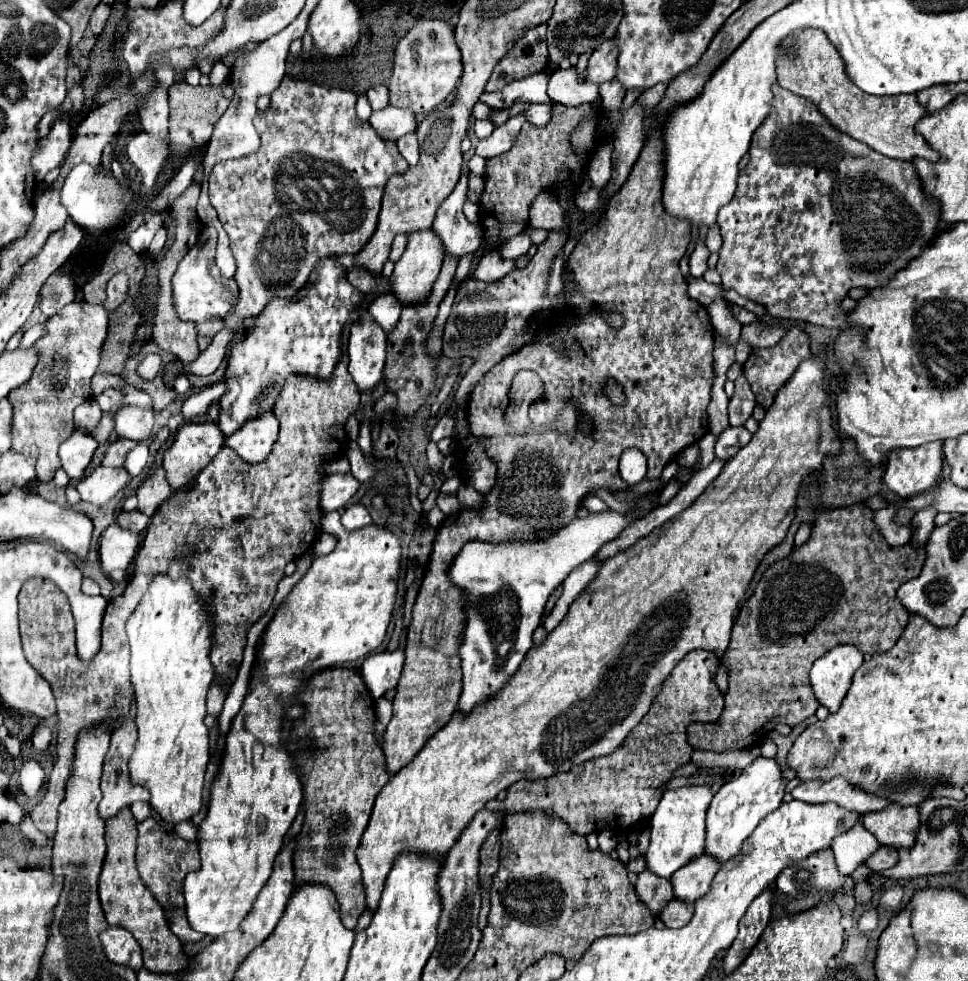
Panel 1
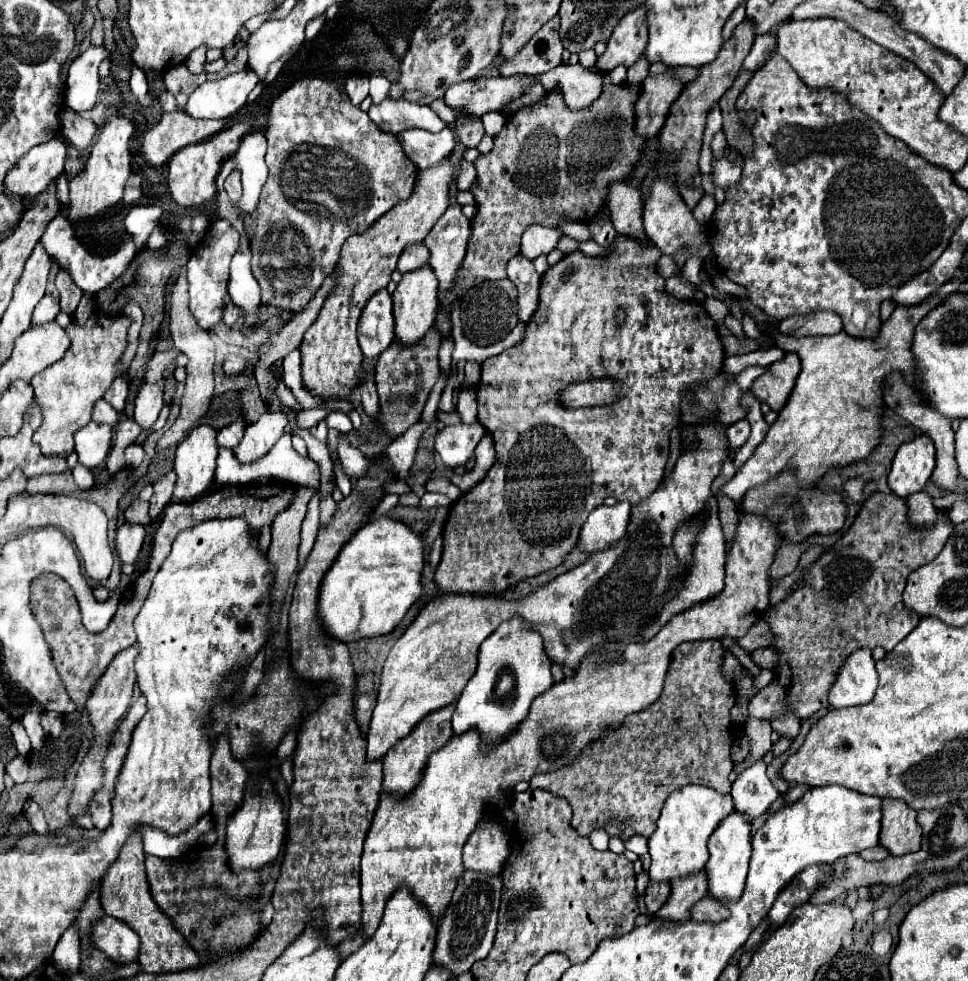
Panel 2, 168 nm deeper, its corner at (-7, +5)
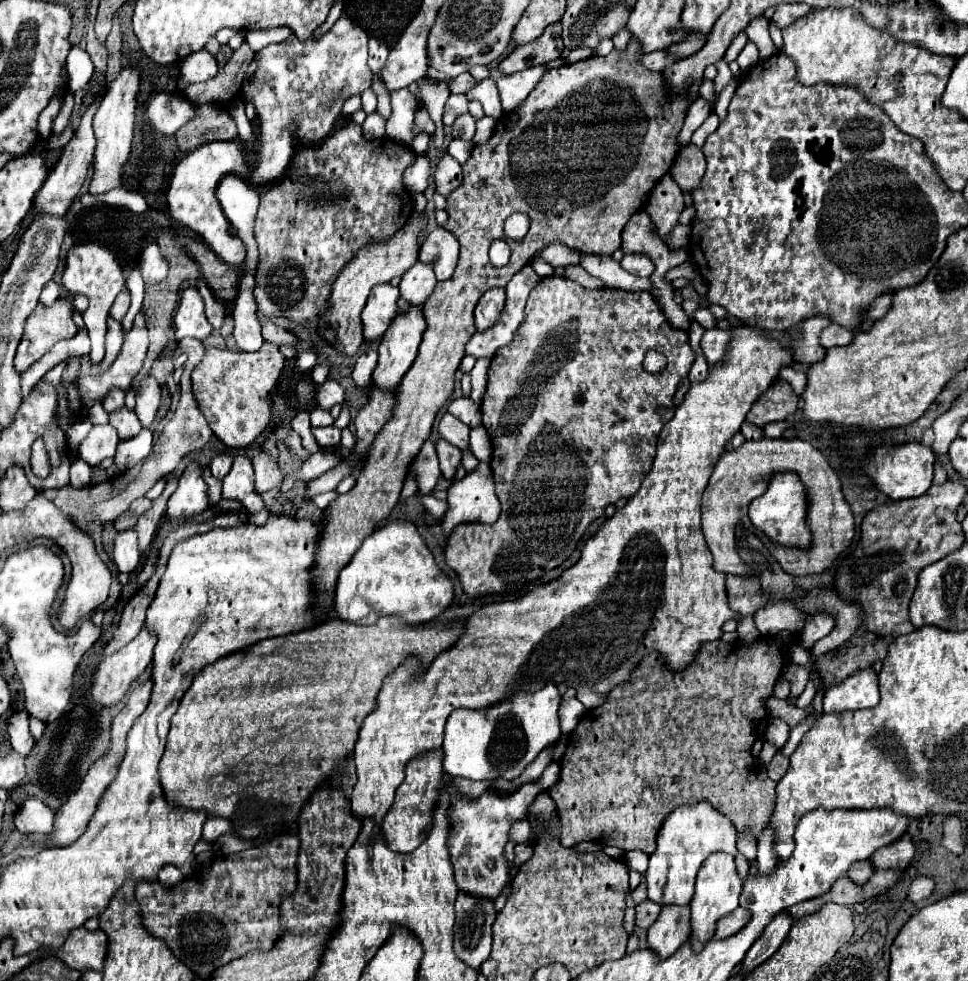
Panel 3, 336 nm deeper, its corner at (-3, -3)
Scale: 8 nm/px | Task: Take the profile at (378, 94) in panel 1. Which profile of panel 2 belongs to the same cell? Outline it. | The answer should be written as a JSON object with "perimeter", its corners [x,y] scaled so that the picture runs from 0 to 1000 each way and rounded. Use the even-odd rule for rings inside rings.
{"perimeter":[[[383,78],[383,93],[381,93],[381,97],[383,97],[385,105],[394,105],[396,101],[400,101],[402,99],[402,89],[404,89],[402,81],[398,81],[398,78]]]}

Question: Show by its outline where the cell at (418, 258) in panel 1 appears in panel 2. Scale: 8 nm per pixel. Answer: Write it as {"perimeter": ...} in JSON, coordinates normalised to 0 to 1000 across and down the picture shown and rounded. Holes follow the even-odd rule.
{"perimeter":[[[443,270],[435,272],[433,276],[418,278],[414,288],[410,291],[410,295],[406,299],[408,350],[410,352],[431,352],[439,344],[439,337],[443,337],[443,333],[447,331],[447,327],[451,323],[451,315],[454,315],[451,291],[454,291],[454,286]]]}

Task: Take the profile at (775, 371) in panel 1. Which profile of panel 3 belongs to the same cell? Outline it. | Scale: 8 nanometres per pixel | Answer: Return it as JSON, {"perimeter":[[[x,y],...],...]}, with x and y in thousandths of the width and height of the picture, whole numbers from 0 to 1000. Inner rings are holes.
{"perimeter":[[[803,386],[799,390],[799,394],[794,394],[778,411],[772,429],[774,431],[780,431],[782,435],[788,435],[792,431],[809,429],[809,427],[821,423],[823,421],[823,415],[825,415],[825,405],[819,399],[819,394],[813,388]]]}

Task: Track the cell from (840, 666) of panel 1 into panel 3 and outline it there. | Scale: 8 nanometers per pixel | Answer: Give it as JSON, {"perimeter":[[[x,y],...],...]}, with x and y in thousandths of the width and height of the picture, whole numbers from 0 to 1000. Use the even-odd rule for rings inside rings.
{"perimeter":[[[902,682],[885,684],[867,700],[858,700],[852,704],[850,725],[852,727],[871,727],[871,725],[885,725],[898,723],[908,715],[906,702],[906,686]]]}

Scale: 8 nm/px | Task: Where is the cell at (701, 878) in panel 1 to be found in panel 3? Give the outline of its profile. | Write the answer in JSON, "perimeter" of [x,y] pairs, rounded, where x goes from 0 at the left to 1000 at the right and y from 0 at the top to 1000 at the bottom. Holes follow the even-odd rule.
{"perimeter":[[[685,925],[679,939],[670,945],[668,961],[683,978],[695,973],[704,961],[714,955],[714,927],[708,925]]]}

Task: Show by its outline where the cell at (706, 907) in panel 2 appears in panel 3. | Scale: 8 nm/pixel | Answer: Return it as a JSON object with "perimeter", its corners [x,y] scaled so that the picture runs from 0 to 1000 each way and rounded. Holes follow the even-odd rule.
{"perimeter":[[[761,925],[757,931],[745,935],[739,941],[739,949],[737,949],[737,957],[749,957],[759,953],[765,945],[770,945],[770,941],[774,939],[774,929],[770,929],[768,925]]]}

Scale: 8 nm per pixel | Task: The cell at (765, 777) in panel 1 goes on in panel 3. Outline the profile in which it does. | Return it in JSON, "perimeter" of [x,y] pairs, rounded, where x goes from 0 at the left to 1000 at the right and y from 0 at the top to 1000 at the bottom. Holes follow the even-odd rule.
{"perimeter":[[[739,867],[735,870],[728,880],[724,882],[724,888],[720,892],[720,902],[718,902],[718,912],[714,916],[714,961],[718,969],[722,969],[722,963],[728,963],[739,947],[739,939],[753,933],[763,925],[763,912],[765,912],[768,898],[761,892],[759,886],[759,876],[757,872],[749,867]]]}

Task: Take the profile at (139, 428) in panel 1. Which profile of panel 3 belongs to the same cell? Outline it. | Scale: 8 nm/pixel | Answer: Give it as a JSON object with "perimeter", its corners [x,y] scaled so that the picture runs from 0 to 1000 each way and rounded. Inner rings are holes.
{"perimeter":[[[152,384],[146,390],[146,397],[142,401],[142,415],[139,415],[139,421],[148,435],[154,435],[158,431],[160,421],[164,417],[164,407],[166,407],[164,390],[158,384]]]}

